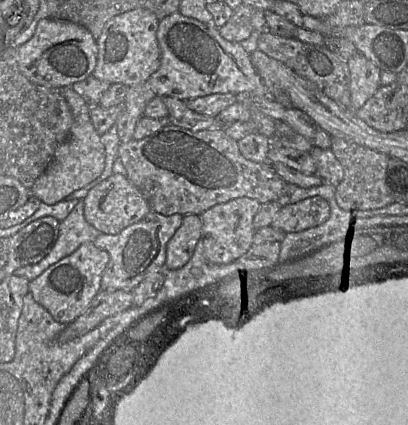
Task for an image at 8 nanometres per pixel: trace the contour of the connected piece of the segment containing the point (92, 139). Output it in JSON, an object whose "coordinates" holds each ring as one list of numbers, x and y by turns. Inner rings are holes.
{"coordinates":[[71,86,59,89,71,109,73,125,67,140,56,149,53,160,47,169,29,189,33,196,48,205,64,201,68,195,97,179,104,171,106,159,101,136,96,132,90,118,89,105]]}

